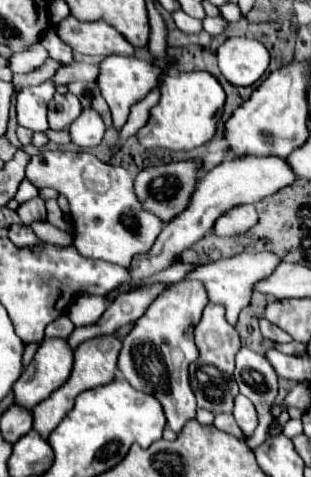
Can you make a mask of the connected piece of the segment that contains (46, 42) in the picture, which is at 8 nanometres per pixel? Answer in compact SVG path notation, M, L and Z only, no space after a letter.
M48 27L48 29L42 33L40 43L48 49L50 57L52 57L54 61L58 61L60 65L70 65L70 63L74 63L72 49L70 49L70 47L66 47L66 43L64 43L64 41L60 41L60 39L56 37L56 31L54 31L52 27Z

